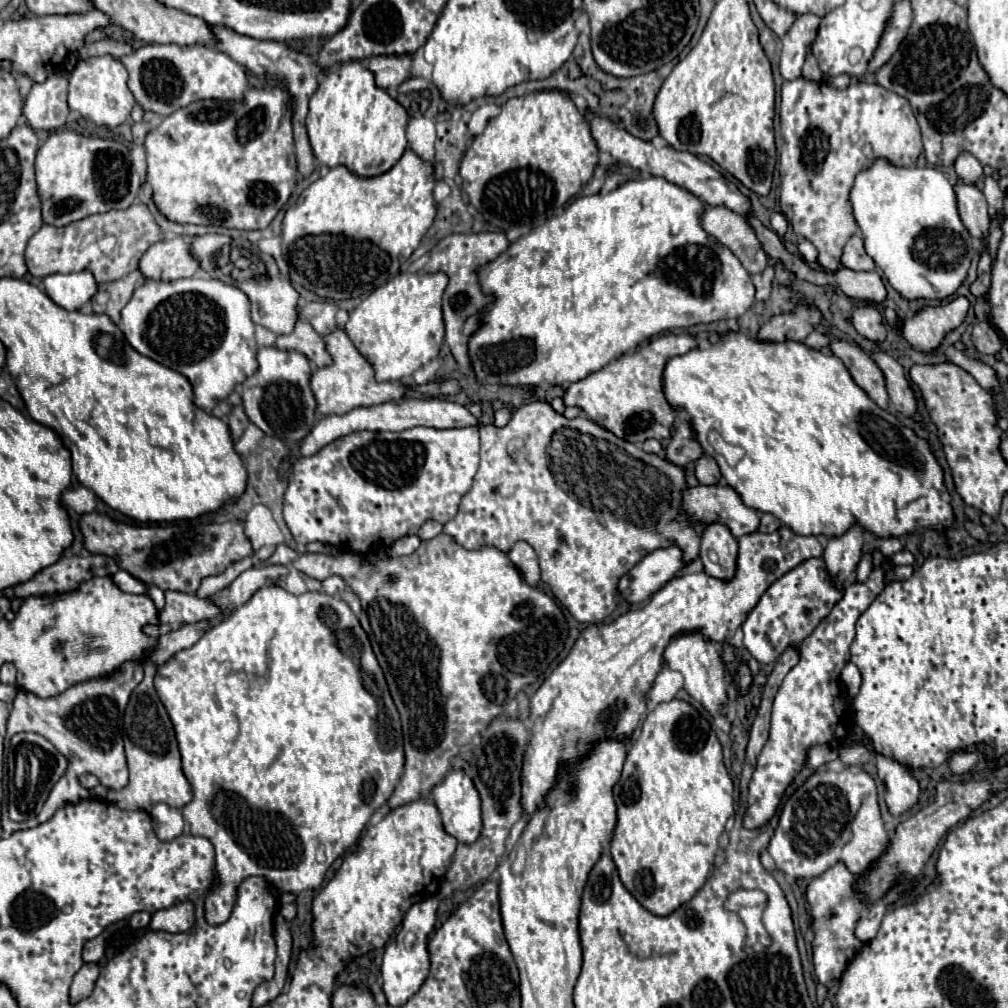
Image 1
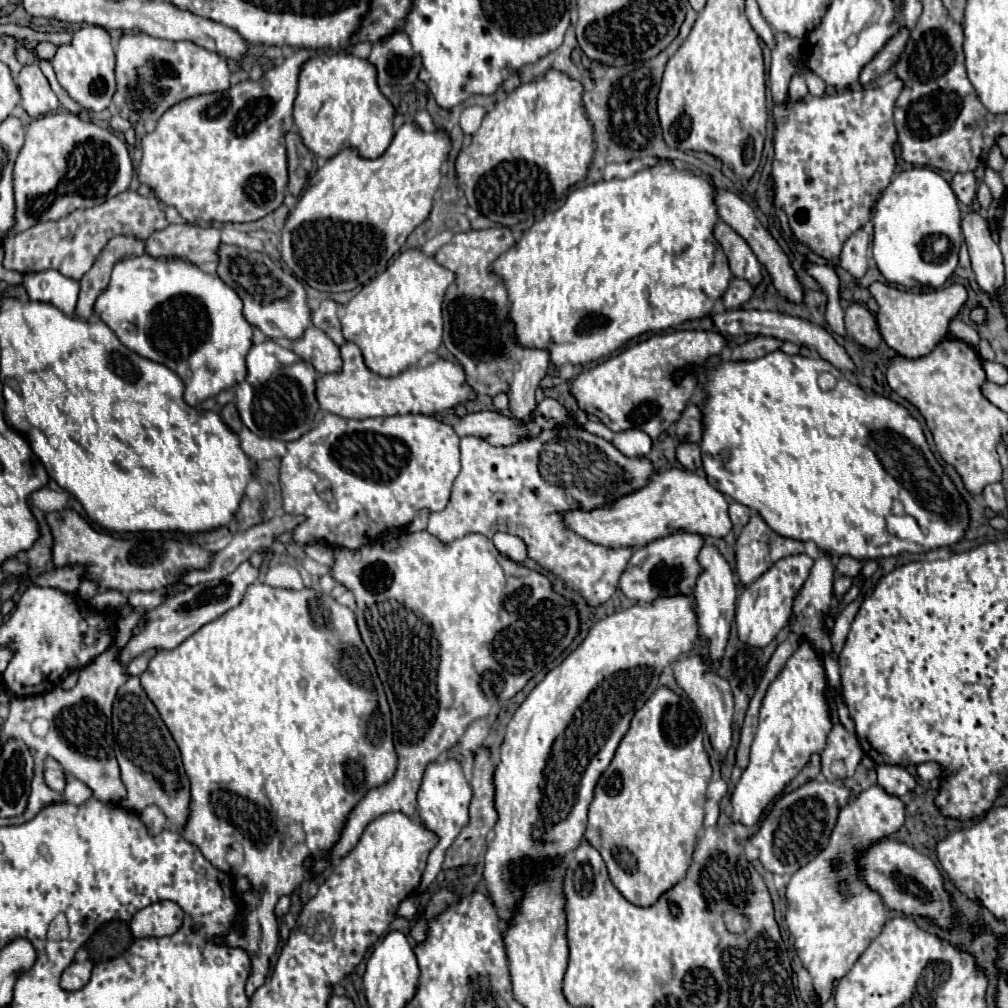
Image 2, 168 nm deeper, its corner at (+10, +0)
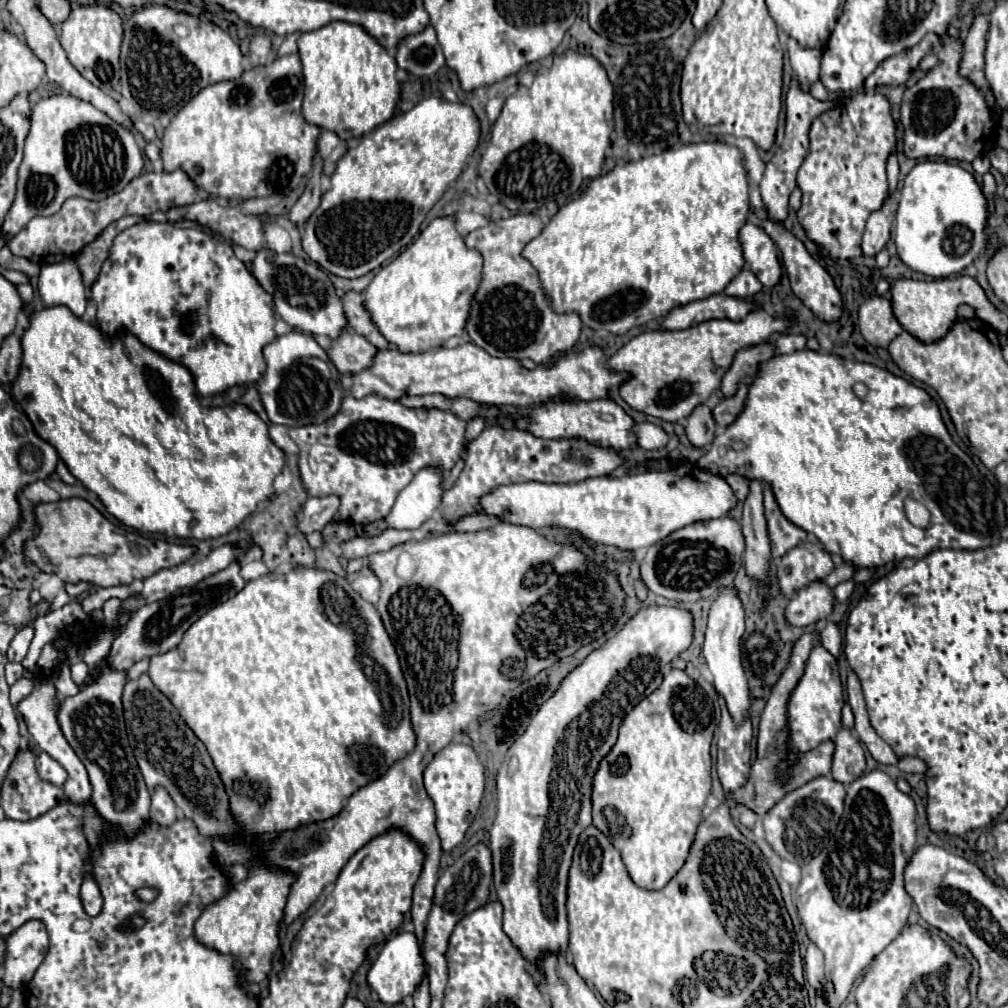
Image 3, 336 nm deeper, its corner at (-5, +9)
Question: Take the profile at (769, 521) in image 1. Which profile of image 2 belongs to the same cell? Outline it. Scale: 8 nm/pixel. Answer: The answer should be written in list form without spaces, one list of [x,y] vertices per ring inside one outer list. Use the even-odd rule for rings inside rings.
[[[729,502],[729,516],[731,516],[731,522],[733,522],[733,530],[735,534],[751,520],[751,510],[743,504],[737,504],[737,502]]]

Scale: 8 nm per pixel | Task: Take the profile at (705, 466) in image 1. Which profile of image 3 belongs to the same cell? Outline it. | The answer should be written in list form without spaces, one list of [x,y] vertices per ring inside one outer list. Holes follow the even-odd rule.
[[[704,403],[694,407],[694,411],[686,417],[686,435],[694,447],[708,447],[714,439],[714,429],[716,423],[712,411]]]

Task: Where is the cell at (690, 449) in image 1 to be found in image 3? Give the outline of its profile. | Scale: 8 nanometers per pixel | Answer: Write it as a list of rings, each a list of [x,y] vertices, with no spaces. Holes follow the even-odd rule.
[[[742,381],[738,387],[738,393],[732,399],[722,399],[718,407],[714,407],[714,415],[718,419],[720,427],[728,427],[734,423],[734,419],[742,413],[744,403],[746,403],[746,395],[750,389],[750,381]]]

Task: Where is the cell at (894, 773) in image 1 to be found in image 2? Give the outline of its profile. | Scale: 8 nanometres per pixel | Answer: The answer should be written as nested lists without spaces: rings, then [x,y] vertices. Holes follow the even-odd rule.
[[[871,786],[867,792],[861,792],[859,798],[841,808],[829,846],[809,864],[799,868],[787,884],[785,898],[789,906],[785,920],[789,932],[795,936],[797,956],[811,974],[821,1004],[829,1000],[833,982],[849,972],[857,962],[857,956],[865,952],[869,942],[879,936],[887,922],[887,908],[881,898],[873,890],[865,888],[865,884],[855,876],[855,858],[875,840],[897,832],[903,820],[905,806],[901,798],[887,794],[881,786]]]

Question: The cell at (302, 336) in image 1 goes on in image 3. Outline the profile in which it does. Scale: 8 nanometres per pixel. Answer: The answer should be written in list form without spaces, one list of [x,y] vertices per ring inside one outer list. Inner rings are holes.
[[[346,329],[338,339],[332,341],[332,349],[328,351],[334,367],[344,373],[360,373],[374,363],[374,355],[378,347],[374,347],[368,339]]]

